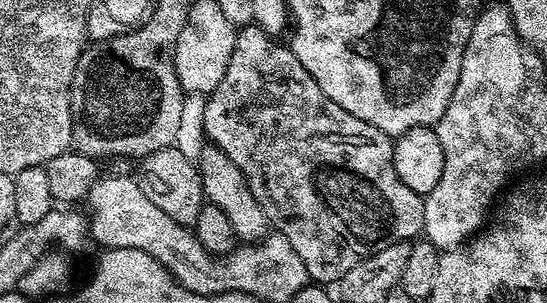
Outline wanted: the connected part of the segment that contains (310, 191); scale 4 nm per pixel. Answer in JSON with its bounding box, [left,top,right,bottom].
[203,25,424,285]

